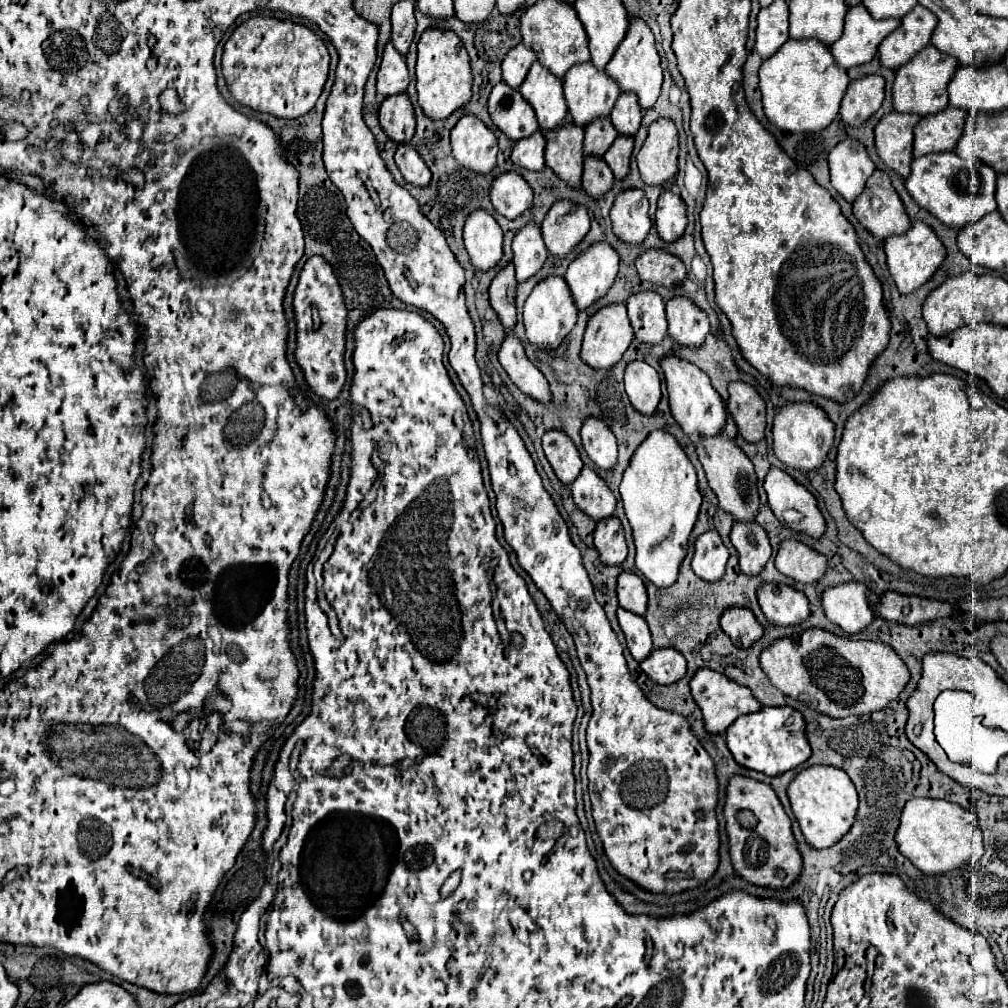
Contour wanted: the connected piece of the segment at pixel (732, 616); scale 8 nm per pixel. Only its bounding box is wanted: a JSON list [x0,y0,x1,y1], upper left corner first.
[721,607,763,649]

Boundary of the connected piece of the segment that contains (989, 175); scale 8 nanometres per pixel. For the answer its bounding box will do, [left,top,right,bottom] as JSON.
[905,151,997,231]

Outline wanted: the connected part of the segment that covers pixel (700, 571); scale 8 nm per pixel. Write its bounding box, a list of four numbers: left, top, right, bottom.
[693,531,729,581]

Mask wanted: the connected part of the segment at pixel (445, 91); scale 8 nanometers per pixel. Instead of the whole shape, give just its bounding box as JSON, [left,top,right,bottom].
[417,29,471,119]

